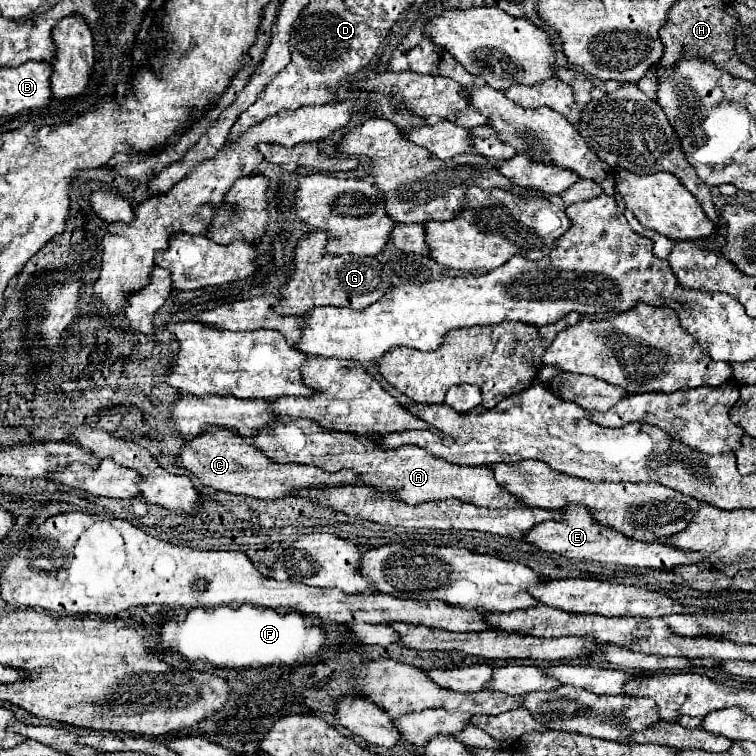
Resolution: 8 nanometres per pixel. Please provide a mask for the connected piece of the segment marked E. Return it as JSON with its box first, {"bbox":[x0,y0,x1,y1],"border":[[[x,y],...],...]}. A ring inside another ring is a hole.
{"bbox":[523,504,701,570],"border":[[[571,504],[571,506],[565,506],[561,514],[563,514],[561,520],[547,520],[533,526],[529,534],[523,534],[525,542],[529,542],[541,552],[559,554],[565,558],[593,560],[601,564],[619,564],[619,566],[633,566],[633,568],[651,568],[651,570],[665,570],[671,566],[695,564],[701,560],[701,554],[675,550],[661,542],[635,542],[631,538],[625,538],[623,534],[617,534],[615,530],[597,524],[585,506]]]}

